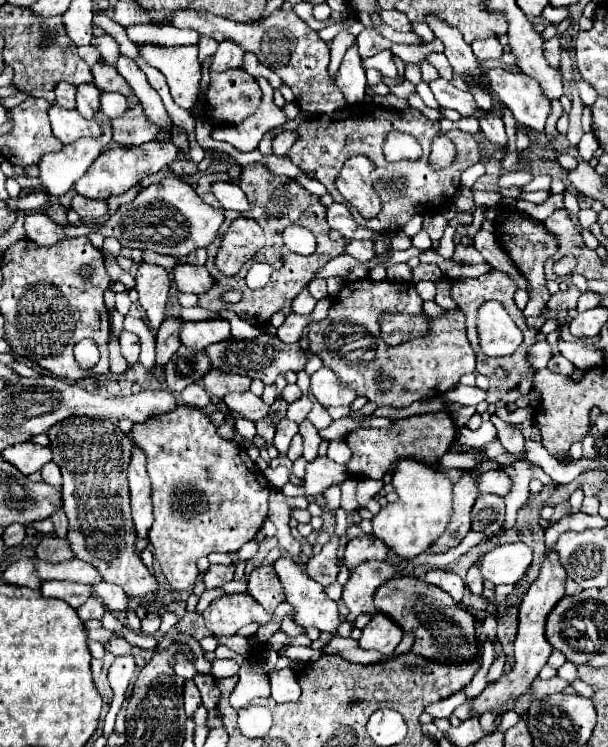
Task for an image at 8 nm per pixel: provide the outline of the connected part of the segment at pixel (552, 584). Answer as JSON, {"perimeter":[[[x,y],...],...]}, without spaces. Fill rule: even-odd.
{"perimeter":[[[552,552],[550,556],[546,556],[546,560],[544,560],[544,564],[540,568],[540,578],[530,586],[526,598],[520,604],[520,614],[518,614],[520,624],[518,624],[518,636],[514,640],[514,656],[516,656],[514,668],[510,672],[502,674],[500,680],[496,680],[490,686],[486,686],[484,692],[472,700],[472,710],[476,712],[476,716],[482,716],[488,710],[496,712],[496,714],[506,712],[506,702],[508,700],[518,700],[522,694],[526,694],[528,688],[530,688],[530,684],[536,680],[538,672],[548,662],[548,656],[552,654],[554,648],[546,640],[544,626],[546,626],[546,616],[550,614],[550,610],[566,594],[564,592],[564,578],[566,578],[564,568],[560,568],[560,564],[556,560],[556,552]]]}

